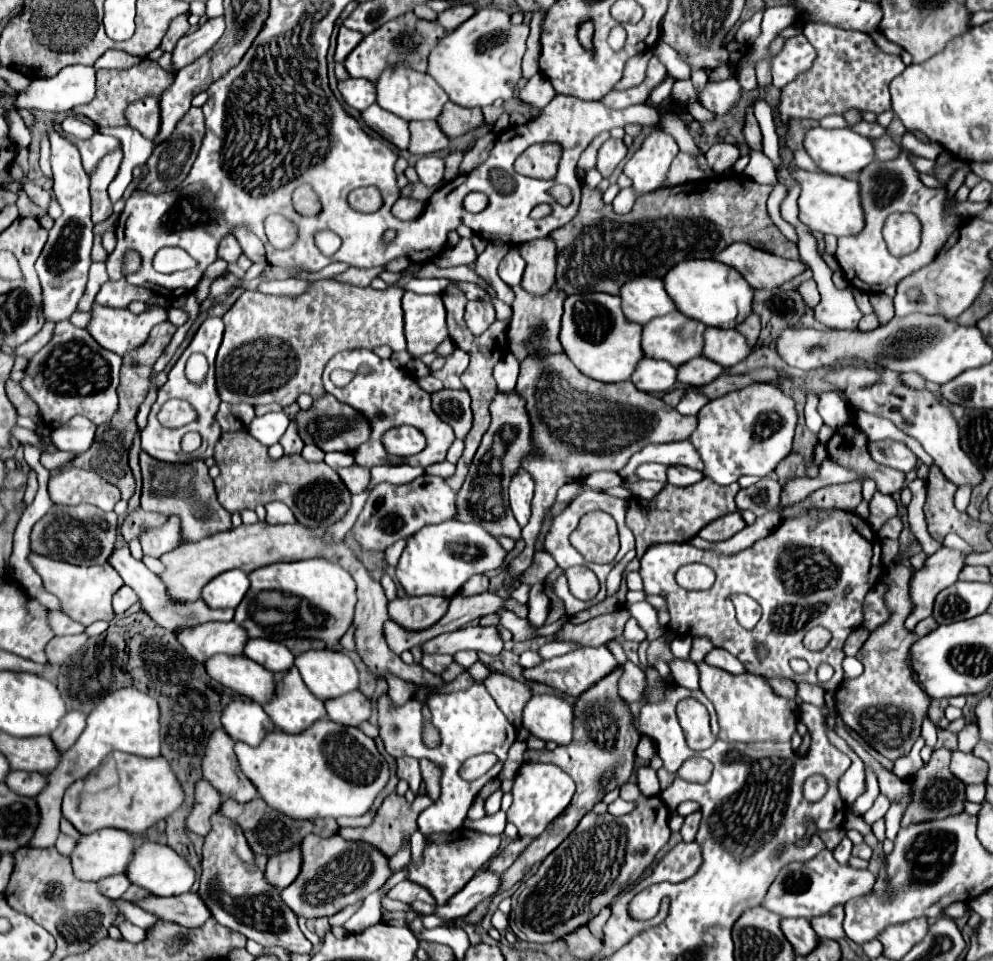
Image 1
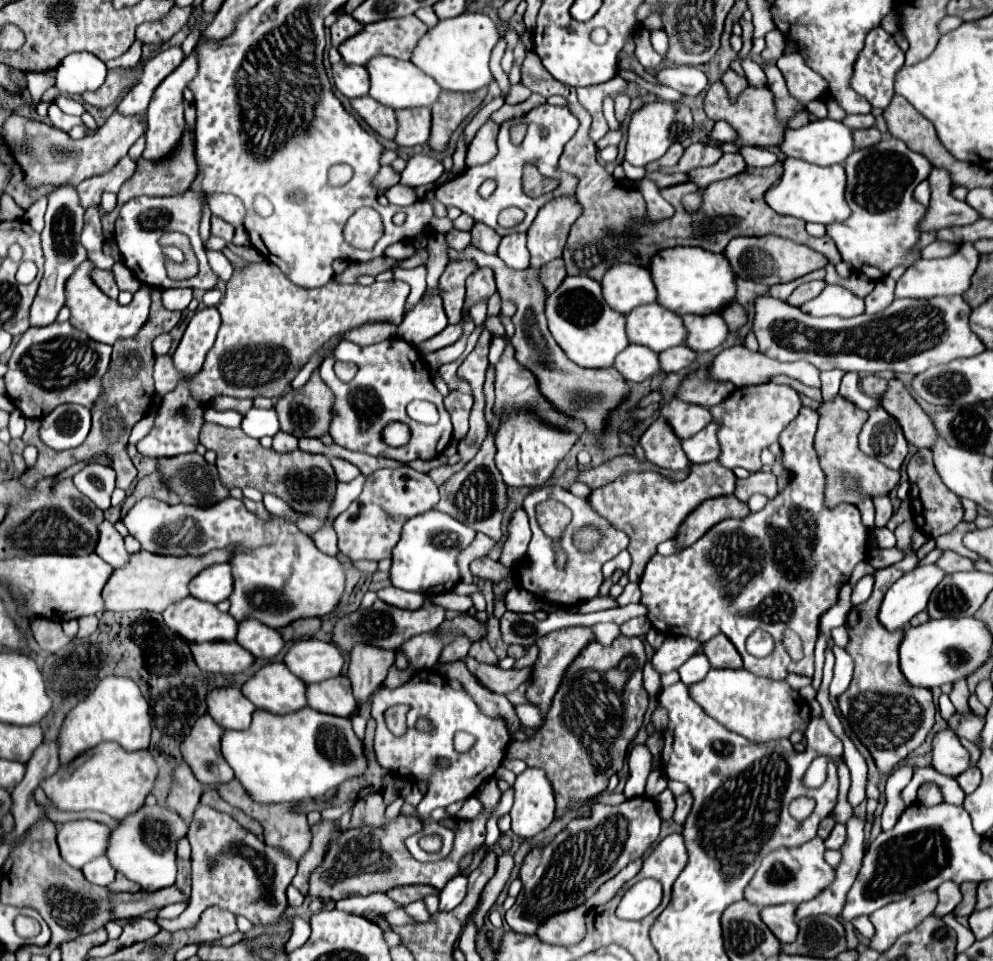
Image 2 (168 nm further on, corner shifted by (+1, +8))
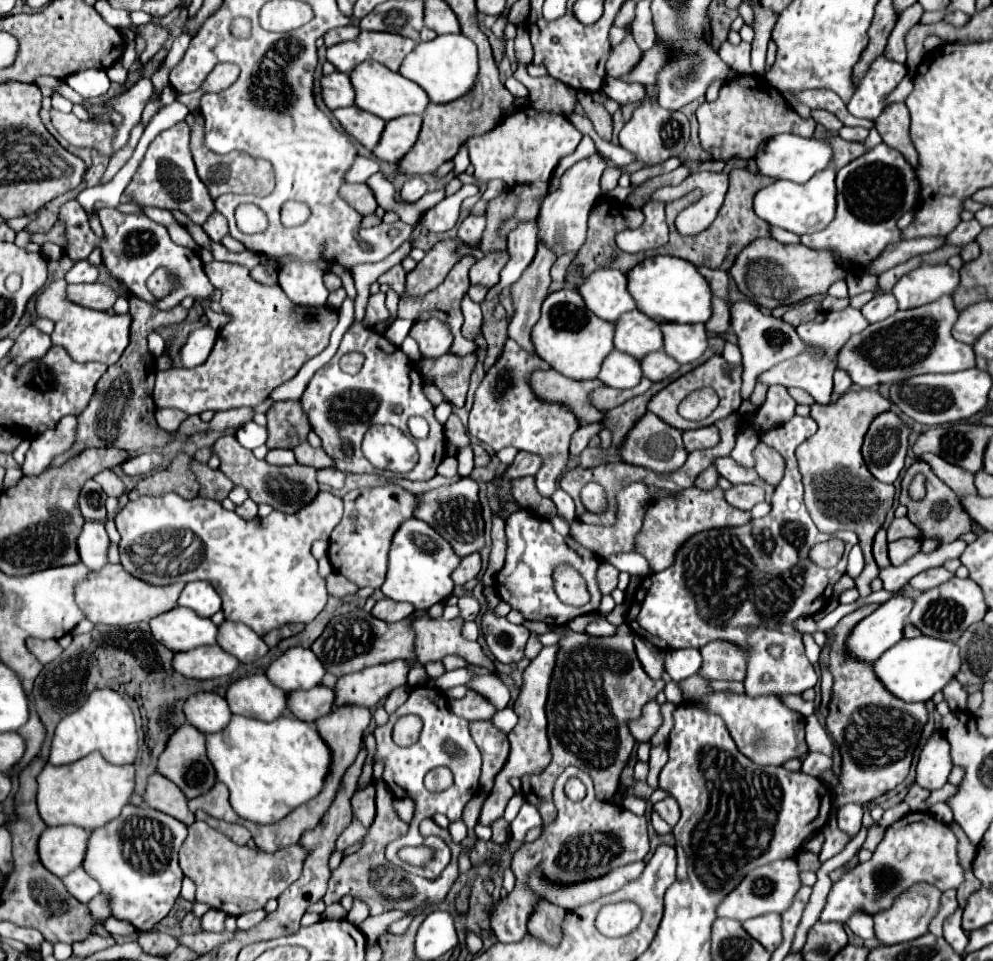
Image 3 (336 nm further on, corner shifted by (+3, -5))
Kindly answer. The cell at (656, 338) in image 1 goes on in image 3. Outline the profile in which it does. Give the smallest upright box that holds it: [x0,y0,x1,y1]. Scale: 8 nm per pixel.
[614,311,662,359]

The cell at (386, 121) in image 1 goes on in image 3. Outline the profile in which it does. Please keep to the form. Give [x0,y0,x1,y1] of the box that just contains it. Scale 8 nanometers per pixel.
[332,105,386,151]

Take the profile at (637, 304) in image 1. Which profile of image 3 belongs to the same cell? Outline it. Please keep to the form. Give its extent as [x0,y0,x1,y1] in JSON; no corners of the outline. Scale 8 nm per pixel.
[576,269,636,323]

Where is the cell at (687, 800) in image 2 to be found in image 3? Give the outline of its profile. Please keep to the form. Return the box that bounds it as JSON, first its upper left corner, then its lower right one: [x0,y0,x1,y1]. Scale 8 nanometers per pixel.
[652,797,680,827]

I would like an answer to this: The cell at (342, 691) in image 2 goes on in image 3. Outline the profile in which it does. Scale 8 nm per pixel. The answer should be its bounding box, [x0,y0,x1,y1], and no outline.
[286,685,334,723]

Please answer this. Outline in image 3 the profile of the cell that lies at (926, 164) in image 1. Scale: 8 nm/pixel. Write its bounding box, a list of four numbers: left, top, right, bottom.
[868,237,944,275]

